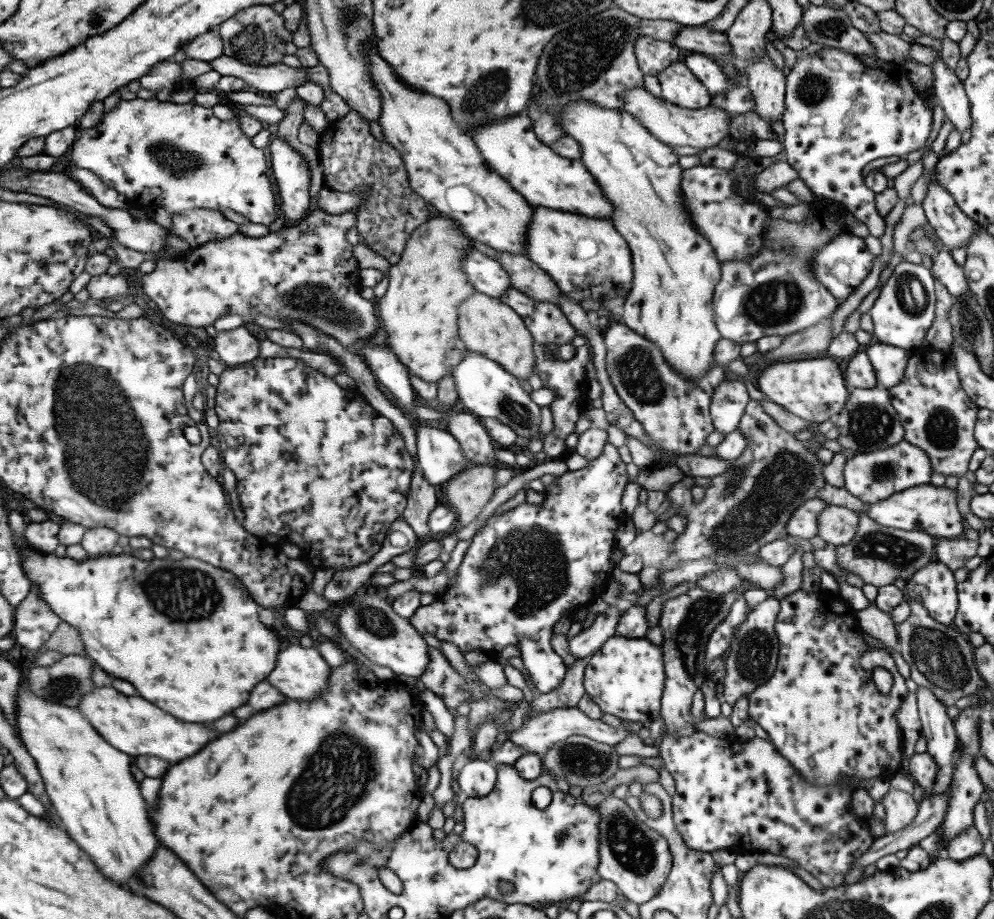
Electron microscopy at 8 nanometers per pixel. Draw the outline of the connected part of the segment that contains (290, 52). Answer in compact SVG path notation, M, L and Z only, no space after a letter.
M261 4L241 10L239 14L235 14L235 18L223 22L223 26L219 26L217 32L223 36L225 56L249 66L275 66L287 62L289 58L295 58L297 52L297 46L293 44L293 32L287 30L285 16L277 14L273 6Z

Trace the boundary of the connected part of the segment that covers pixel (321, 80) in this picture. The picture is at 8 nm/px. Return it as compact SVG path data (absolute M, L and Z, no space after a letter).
M319 64L319 66L313 66L313 68L307 68L307 74L309 74L309 80L315 82L315 84L319 84L323 88L323 92L325 92L325 100L319 104L321 112L325 114L325 118L329 122L335 122L335 120L345 118L351 108L345 104L345 100L337 92L333 92L329 68Z

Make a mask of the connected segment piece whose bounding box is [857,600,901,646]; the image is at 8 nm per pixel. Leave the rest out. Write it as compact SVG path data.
M875 600L869 602L865 610L857 612L857 622L863 634L869 634L881 640L885 646L895 646L901 628L891 620L891 612L883 612L875 606Z

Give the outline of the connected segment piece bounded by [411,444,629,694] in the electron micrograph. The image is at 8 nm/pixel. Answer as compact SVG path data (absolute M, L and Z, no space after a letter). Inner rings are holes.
M607 444L603 454L589 462L587 468L569 472L559 476L557 482L545 482L547 500L543 504L523 502L515 510L509 510L501 516L493 516L473 538L471 548L467 550L463 564L459 566L455 578L449 580L445 592L435 598L433 604L421 606L417 614L411 618L411 624L421 634L431 634L437 640L455 644L461 654L465 652L487 652L497 654L507 646L519 646L523 664L541 694L551 694L557 686L561 686L567 666L563 658L551 650L551 630L555 622L561 618L563 610L579 608L581 604L589 604L589 600L597 600L603 596L611 566L611 550L613 536L619 524L627 518L621 512L621 494L627 482L625 464L619 460L617 450Z

